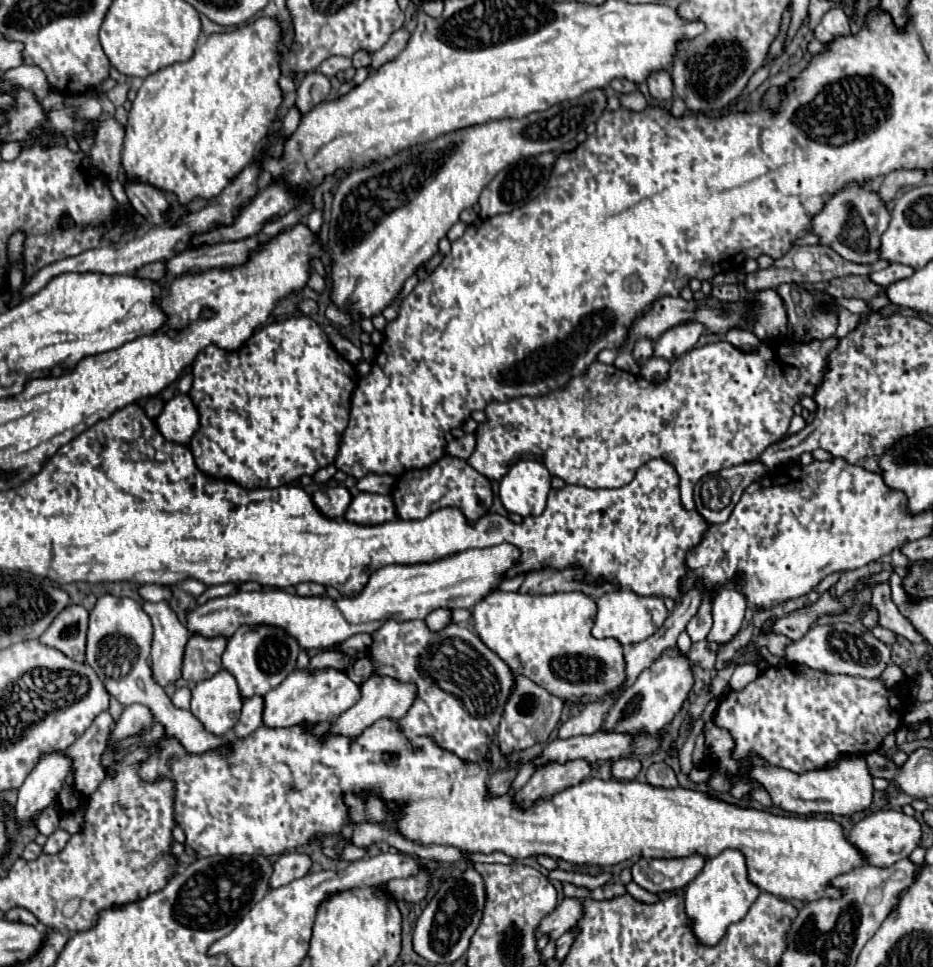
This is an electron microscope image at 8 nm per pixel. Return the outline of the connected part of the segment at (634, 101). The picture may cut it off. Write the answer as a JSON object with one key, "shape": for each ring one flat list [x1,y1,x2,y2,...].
{"shape":[[634,92,634,94,620,96,620,106,626,108,626,110,644,110,646,100,644,100,644,96,640,92]]}

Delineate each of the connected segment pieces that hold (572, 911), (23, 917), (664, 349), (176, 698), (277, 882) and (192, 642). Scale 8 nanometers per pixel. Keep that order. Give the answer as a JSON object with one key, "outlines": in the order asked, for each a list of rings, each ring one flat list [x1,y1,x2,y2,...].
{"outlines":[[[564,898,558,908,540,922,538,934,548,934,552,940,560,938,578,924,578,918,582,918,582,902,584,898]],[[12,908,12,910,6,912,6,918,14,920,14,922,26,922,26,924,32,924,32,926,38,924,36,916,30,914,30,910,26,910,26,908]],[[698,322,682,324,682,326,676,326,674,330,668,330,666,334,662,334,662,338,658,338,658,342,654,342,654,356,674,360,686,354,698,342,702,330,704,326]],[[178,688,172,696,172,704,178,708,188,710,190,708,190,688]],[[288,852,282,854,278,860,274,860,274,870,268,882,268,888,278,888,278,886,286,886,292,880,302,878,308,870,310,870,310,858,306,854,298,854,298,852]],[[192,634,184,652,182,678,192,682,212,678,222,668,220,658,224,648,226,638,204,638]]]}

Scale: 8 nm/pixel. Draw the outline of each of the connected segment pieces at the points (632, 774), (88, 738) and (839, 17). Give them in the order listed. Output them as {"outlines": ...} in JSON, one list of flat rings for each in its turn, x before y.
{"outlines":[[[620,758,612,766,612,776,616,780,634,780,640,772,640,760,638,758]],[[102,712,92,726,68,748,64,750,66,758,72,760,72,776,76,790,88,798,100,786,106,776,106,768,102,764,102,752,106,750,106,740,112,726,112,716]],[[834,8,834,10,826,12,822,22,814,30,814,36,822,42,834,42,834,38,846,38,850,34,852,34,850,32,850,22,848,22,844,10,840,10,840,8]]]}

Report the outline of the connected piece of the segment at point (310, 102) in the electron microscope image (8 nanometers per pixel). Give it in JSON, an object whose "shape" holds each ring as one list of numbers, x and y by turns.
{"shape":[[312,72,306,74,304,80,298,86,298,98,296,98,296,108,300,114,308,114,318,102,324,102,330,94,330,78,324,76,322,72]]}

